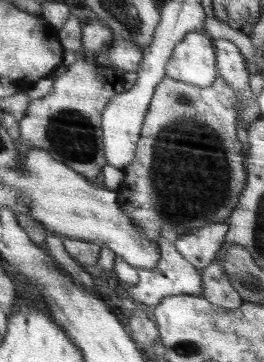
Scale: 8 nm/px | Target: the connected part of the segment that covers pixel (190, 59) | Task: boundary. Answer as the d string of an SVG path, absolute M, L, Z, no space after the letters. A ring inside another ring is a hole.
M190 31L173 48L165 72L177 81L206 88L218 76L215 66L213 39L202 31Z

